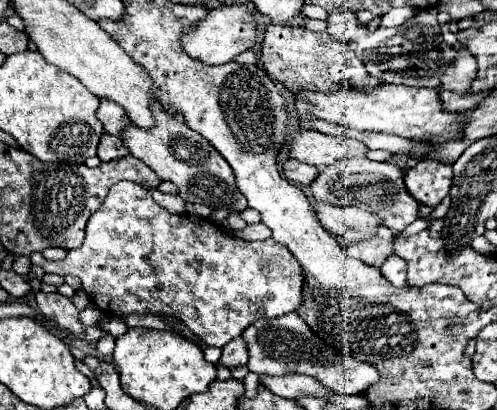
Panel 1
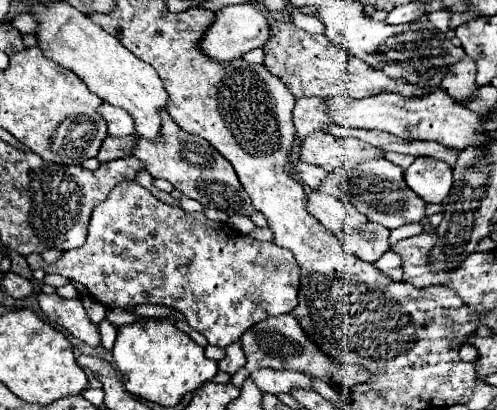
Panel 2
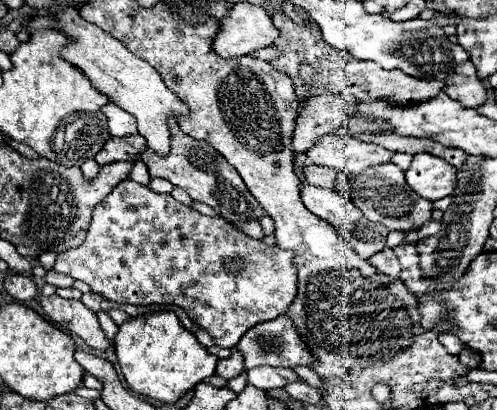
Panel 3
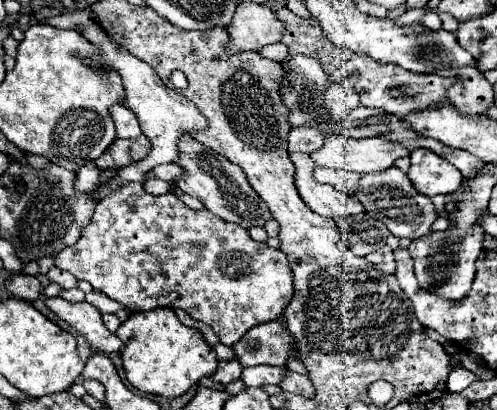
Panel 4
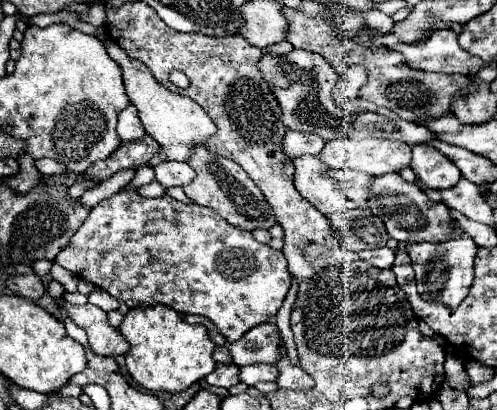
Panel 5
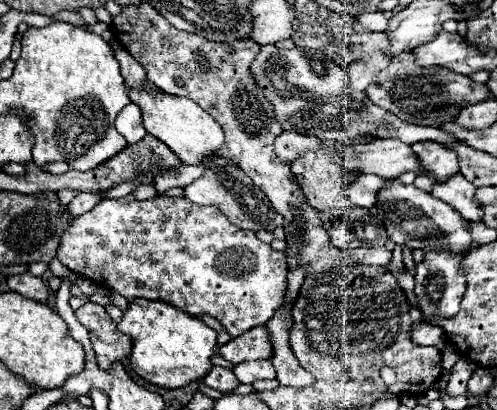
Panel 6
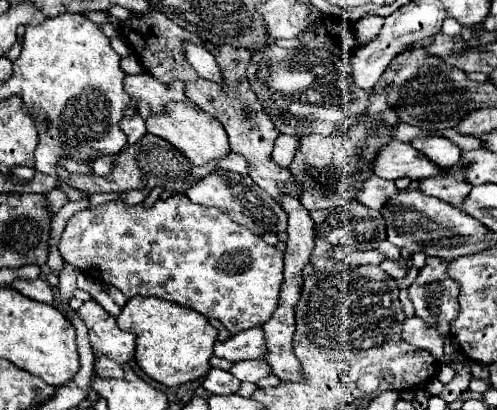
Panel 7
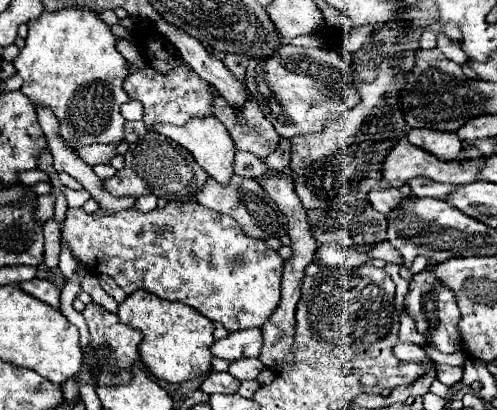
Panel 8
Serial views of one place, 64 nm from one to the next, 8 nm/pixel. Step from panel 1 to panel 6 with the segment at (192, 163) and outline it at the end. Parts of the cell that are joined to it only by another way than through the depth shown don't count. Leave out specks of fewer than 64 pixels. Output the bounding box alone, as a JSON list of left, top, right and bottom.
[186,158,284,232]

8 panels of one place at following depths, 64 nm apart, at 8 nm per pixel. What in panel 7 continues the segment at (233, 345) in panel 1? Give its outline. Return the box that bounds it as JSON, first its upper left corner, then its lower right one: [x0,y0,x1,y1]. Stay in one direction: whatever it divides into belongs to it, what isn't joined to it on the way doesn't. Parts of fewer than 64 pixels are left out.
[202,368,240,394]

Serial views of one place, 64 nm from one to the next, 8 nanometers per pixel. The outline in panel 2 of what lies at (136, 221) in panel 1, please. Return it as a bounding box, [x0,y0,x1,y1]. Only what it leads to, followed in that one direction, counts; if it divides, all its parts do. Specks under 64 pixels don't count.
[26,180,300,348]

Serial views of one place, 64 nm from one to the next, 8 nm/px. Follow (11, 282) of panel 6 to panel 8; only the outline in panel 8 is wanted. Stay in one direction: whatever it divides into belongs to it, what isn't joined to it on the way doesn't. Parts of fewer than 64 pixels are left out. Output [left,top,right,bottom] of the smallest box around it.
[18,278,60,308]

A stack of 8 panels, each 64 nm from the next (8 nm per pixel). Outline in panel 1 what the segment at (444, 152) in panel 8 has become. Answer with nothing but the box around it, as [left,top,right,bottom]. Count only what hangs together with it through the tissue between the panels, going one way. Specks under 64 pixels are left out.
[404,160,452,208]

